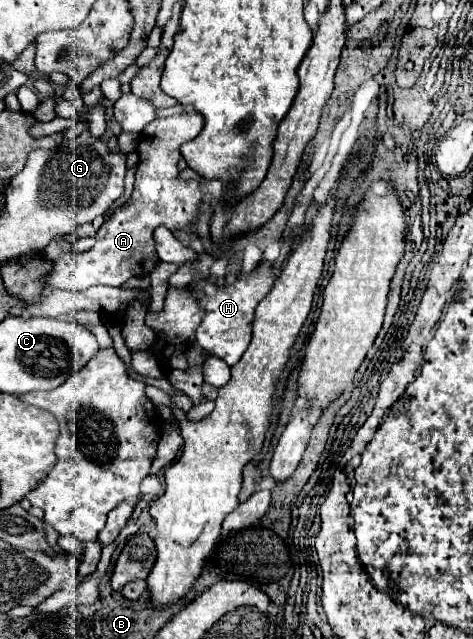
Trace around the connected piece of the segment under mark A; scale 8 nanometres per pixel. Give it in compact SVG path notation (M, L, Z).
M196 110L184 112L178 116L156 118L142 130L142 138L138 144L140 160L136 168L134 192L126 204L122 204L98 230L96 244L88 252L62 252L58 260L54 260L52 276L48 276L48 290L86 290L96 284L106 286L122 286L126 280L134 276L150 274L160 258L156 254L154 230L158 226L166 226L170 230L184 230L198 220L202 190L196 180L180 178L180 146L192 138L196 138L204 128L204 116Z

